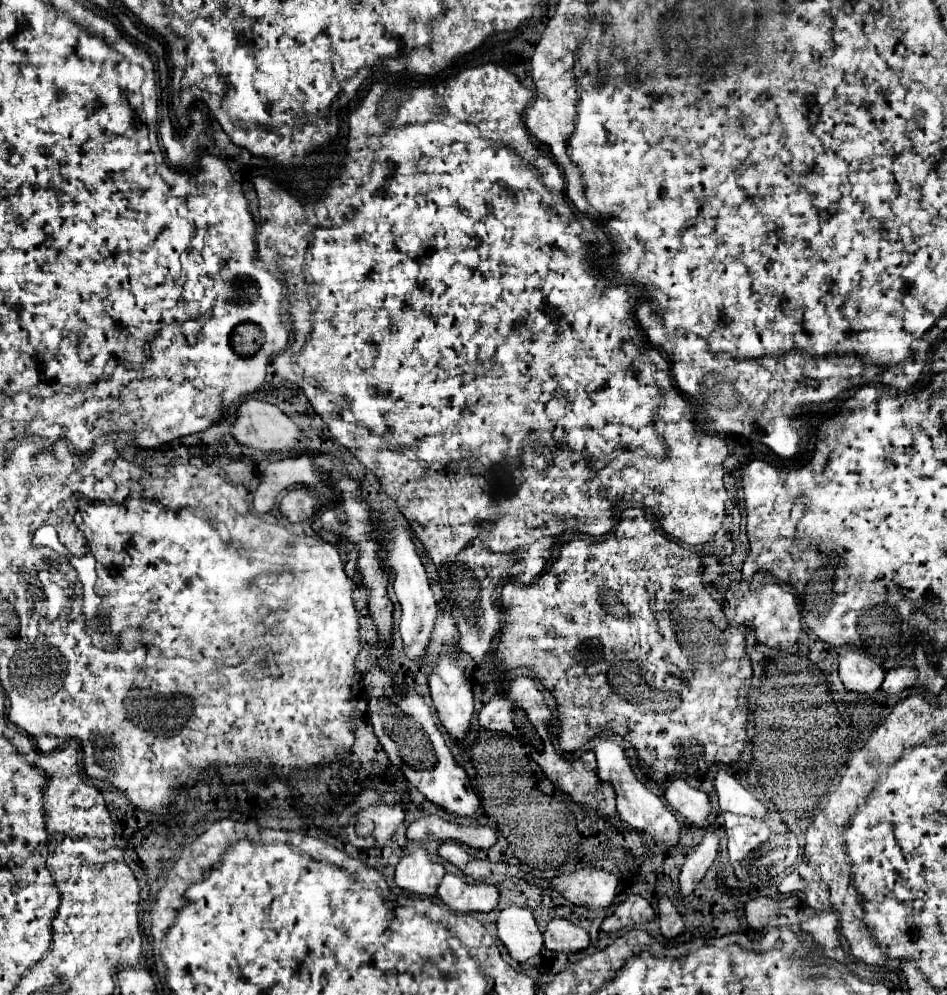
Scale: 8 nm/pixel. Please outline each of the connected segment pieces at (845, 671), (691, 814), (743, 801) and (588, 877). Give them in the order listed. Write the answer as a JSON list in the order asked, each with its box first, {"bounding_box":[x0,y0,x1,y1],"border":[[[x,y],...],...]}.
[{"bounding_box":[839,648,883,694],"border":[[[849,648],[847,654],[839,656],[839,678],[843,686],[851,692],[873,694],[881,688],[883,670],[867,654],[859,654],[855,648]]]},{"bounding_box":[665,778,713,828],"border":[[[675,778],[669,782],[665,790],[665,798],[673,810],[677,810],[681,816],[691,820],[695,828],[709,828],[713,826],[711,816],[711,802],[709,796],[701,790],[691,788],[681,778]]]},{"bounding_box":[715,770,769,818],"border":[[[725,770],[717,772],[715,788],[719,794],[719,808],[723,812],[745,814],[753,818],[765,818],[769,814],[769,810]]]},{"bounding_box":[549,866,617,910],"border":[[[595,866],[575,870],[569,876],[551,878],[549,888],[575,906],[591,910],[609,908],[617,896],[617,876]]]}]

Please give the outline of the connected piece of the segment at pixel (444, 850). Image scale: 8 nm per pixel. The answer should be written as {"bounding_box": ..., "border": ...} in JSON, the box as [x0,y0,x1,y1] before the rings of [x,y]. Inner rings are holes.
{"bounding_box":[437,842,469,866],"border":[[[443,842],[437,850],[437,854],[445,860],[445,862],[451,862],[453,866],[457,866],[457,860],[465,860],[465,864],[469,864],[469,856],[465,856],[465,848],[461,844],[455,844],[455,842]]]}

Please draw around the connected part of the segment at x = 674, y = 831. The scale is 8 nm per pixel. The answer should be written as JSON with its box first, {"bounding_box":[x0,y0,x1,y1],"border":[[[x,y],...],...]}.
{"bounding_box":[593,736,681,846],"border":[[[603,736],[603,738],[597,740],[597,750],[593,750],[593,752],[595,752],[597,764],[599,764],[599,770],[597,770],[599,778],[611,782],[615,792],[617,792],[617,812],[621,814],[621,820],[629,828],[635,828],[635,830],[641,830],[645,834],[651,834],[653,838],[657,838],[659,842],[663,842],[667,846],[677,846],[679,844],[681,824],[677,822],[673,812],[669,812],[669,808],[663,804],[663,800],[659,796],[655,796],[649,788],[645,788],[637,780],[629,760],[627,760],[625,748],[615,738]]]}

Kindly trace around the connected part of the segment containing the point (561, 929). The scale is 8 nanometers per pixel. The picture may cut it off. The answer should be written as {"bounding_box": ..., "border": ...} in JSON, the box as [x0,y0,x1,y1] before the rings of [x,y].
{"bounding_box":[543,918,589,952],"border":[[[565,918],[551,920],[547,924],[543,940],[545,940],[545,948],[555,952],[581,952],[589,946],[587,932]]]}

